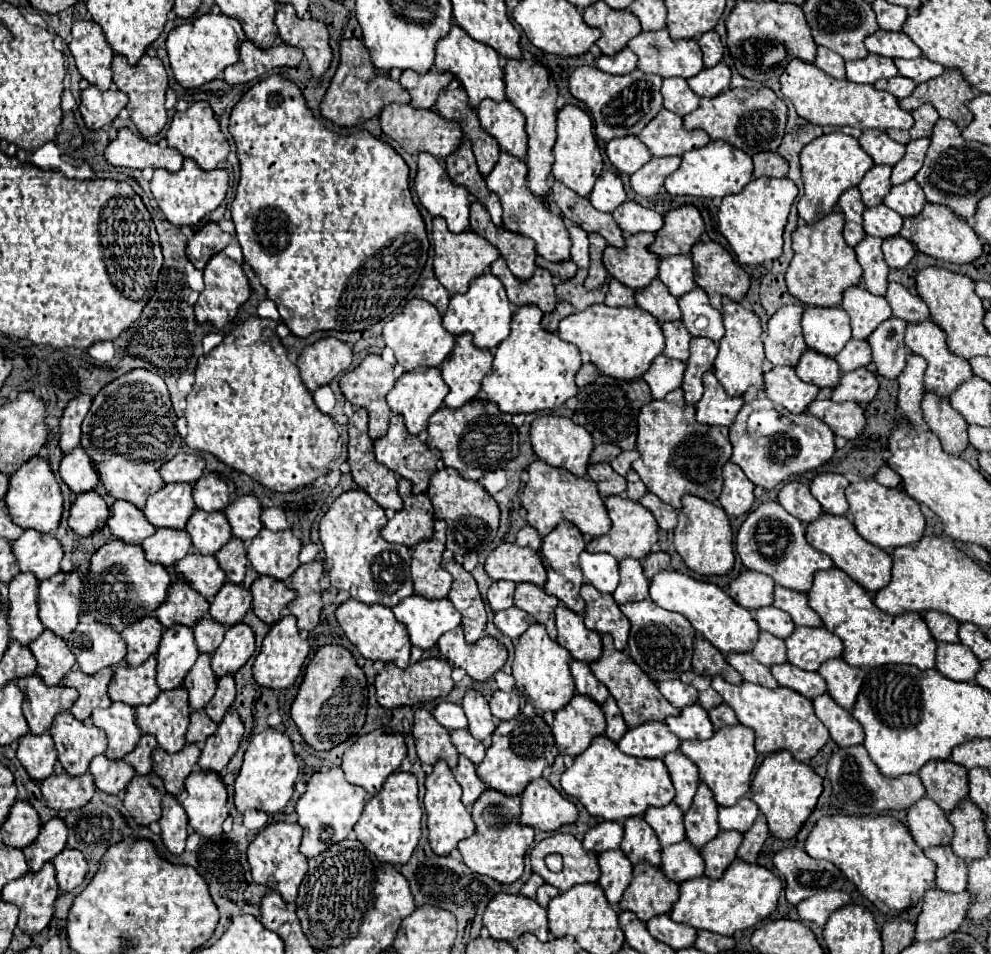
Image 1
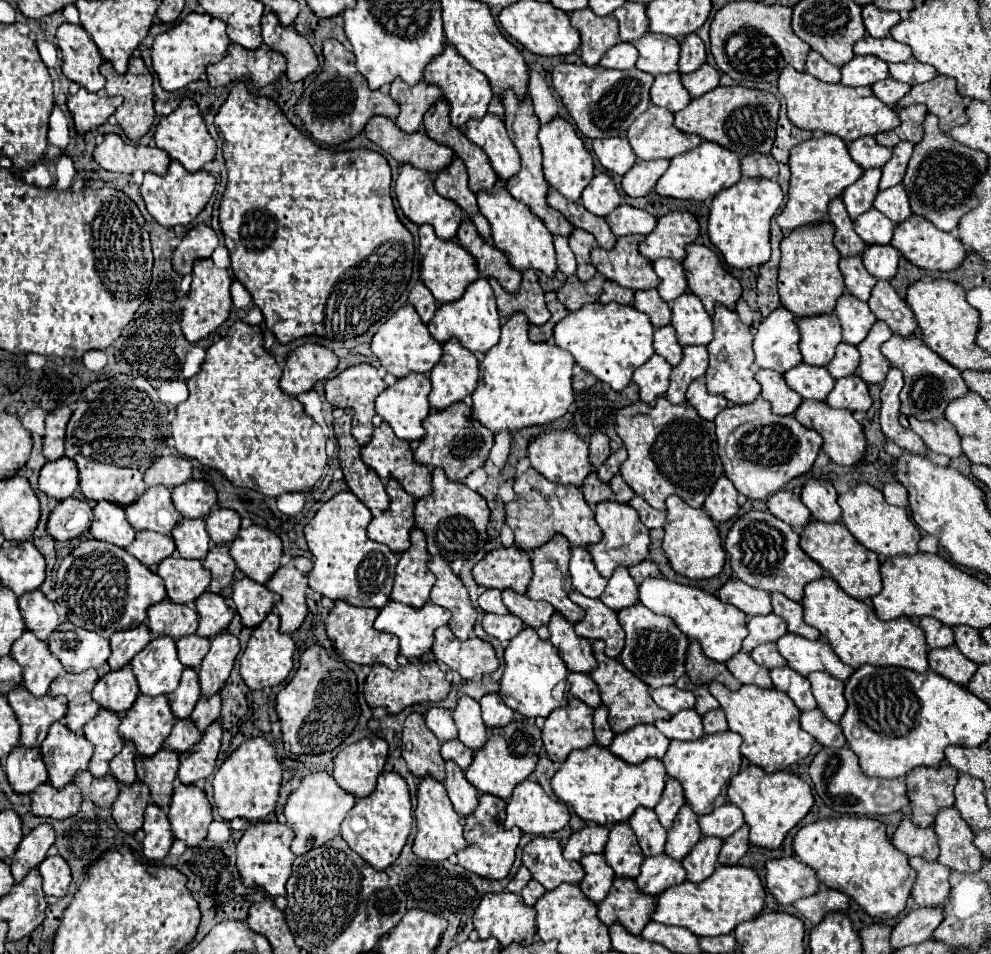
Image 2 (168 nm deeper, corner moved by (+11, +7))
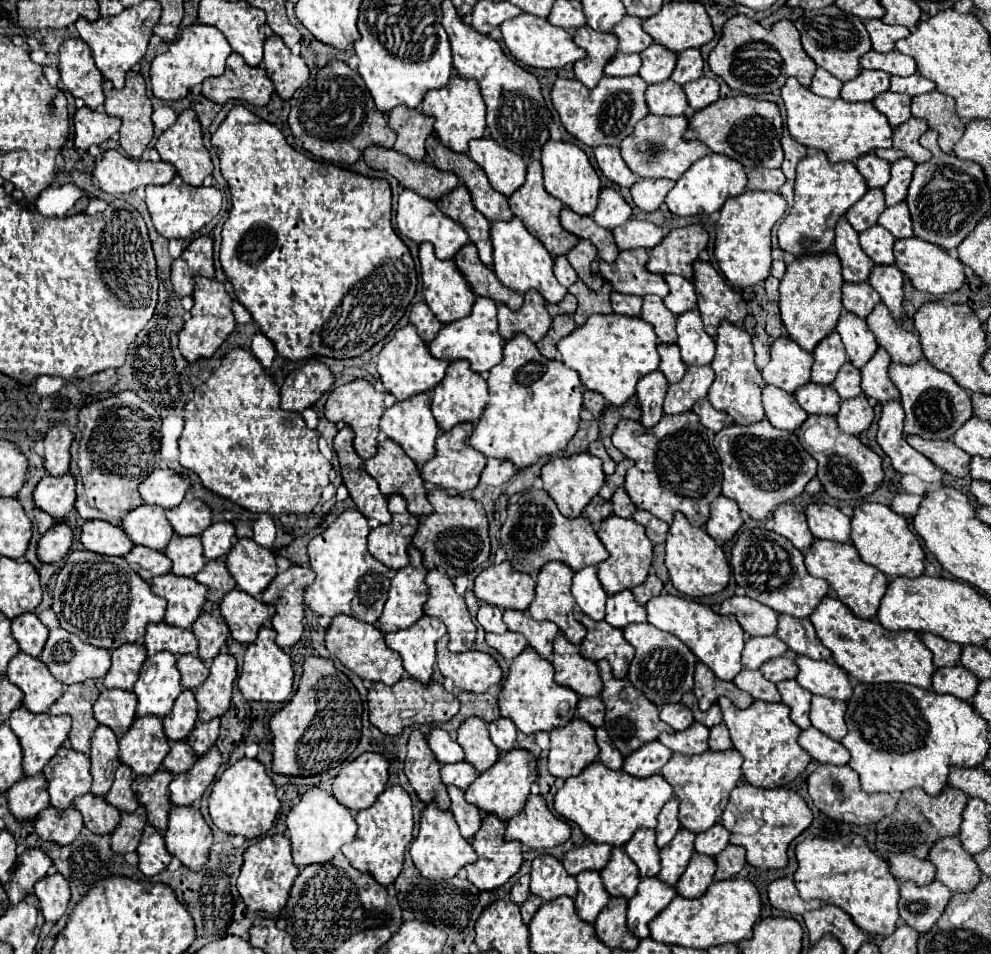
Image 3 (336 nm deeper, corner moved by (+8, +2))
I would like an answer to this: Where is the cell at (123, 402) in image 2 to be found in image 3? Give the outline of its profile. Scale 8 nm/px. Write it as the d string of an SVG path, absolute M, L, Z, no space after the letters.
M122 391L80 409L78 431L70 449L70 473L76 479L74 507L82 519L102 519L110 525L122 525L124 515L142 505L136 489L162 461L160 427L162 421L156 409L134 391Z

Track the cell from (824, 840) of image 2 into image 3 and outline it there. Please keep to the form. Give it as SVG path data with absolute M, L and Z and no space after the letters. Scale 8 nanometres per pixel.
M850 835L850 837L842 837L836 841L828 841L828 839L806 839L796 847L796 859L798 859L798 869L794 873L794 885L800 893L800 897L804 901L808 899L820 899L828 905L836 905L842 911L846 911L852 921L864 931L864 933L874 933L874 935L882 935L888 937L896 925L898 925L898 899L900 899L900 891L898 891L898 881L892 877L892 873L888 871L888 863L882 861L874 851L868 849L866 841L860 835Z

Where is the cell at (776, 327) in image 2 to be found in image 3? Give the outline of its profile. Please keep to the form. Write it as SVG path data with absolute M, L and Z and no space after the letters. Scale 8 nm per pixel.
M780 337L770 347L770 363L762 371L762 379L766 385L794 393L810 381L812 363L812 353L806 353L790 337Z

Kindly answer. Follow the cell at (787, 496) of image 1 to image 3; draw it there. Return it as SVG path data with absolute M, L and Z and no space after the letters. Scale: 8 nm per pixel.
M790 503L780 505L774 511L774 521L776 521L774 531L780 533L782 537L786 537L796 549L804 551L804 549L808 549L812 545L814 537L812 537L808 525L806 525L804 513L798 507L794 507Z

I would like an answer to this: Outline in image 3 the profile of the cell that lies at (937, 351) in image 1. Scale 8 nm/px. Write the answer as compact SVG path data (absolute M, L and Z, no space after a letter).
M926 359L914 365L890 365L890 379L900 391L902 407L904 407L904 433L918 435L924 439L940 439L948 441L954 433L972 417L972 401L970 395L948 375L932 367Z

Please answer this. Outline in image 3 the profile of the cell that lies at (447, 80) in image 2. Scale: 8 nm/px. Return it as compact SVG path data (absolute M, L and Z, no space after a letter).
M450 77L444 89L430 91L422 101L422 113L434 117L434 133L440 143L456 153L468 151L468 141L482 139L486 135L486 105L480 97L480 87L476 81L466 81L460 77Z

